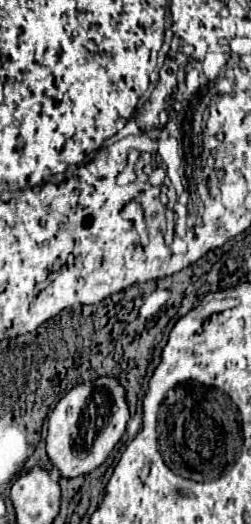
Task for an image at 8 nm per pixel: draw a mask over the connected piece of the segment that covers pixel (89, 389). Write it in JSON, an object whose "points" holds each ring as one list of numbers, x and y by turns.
{"points":[[98,377,90,383,76,385,58,401,48,419,46,451,52,465,60,469,62,477,78,477,94,471,108,459,114,445,124,435,128,419,126,389,116,377]]}

